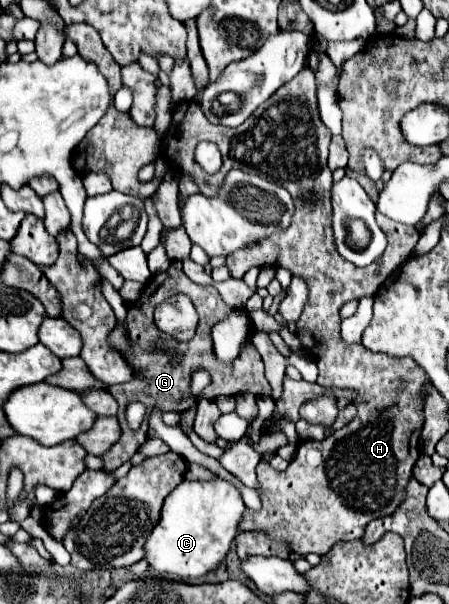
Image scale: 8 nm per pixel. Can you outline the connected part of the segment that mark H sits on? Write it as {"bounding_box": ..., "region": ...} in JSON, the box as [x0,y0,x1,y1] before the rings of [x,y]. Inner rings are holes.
{"bounding_box":[175,69,429,557],"region":[[[311,69],[299,71],[289,83],[285,83],[267,103],[263,103],[243,125],[235,129],[235,135],[227,135],[227,127],[223,125],[211,125],[203,111],[199,109],[197,103],[181,103],[177,109],[177,115],[181,115],[181,125],[179,125],[179,151],[175,153],[175,169],[181,167],[183,173],[191,173],[195,181],[199,183],[203,195],[215,197],[219,193],[219,187],[227,173],[231,169],[241,169],[251,175],[263,175],[265,179],[271,179],[285,187],[293,201],[295,201],[295,213],[291,217],[291,225],[287,231],[273,233],[259,243],[253,243],[245,249],[237,249],[227,257],[227,267],[235,279],[241,279],[249,267],[263,267],[263,265],[273,265],[273,267],[285,267],[293,275],[299,275],[307,281],[309,285],[309,301],[303,309],[301,323],[297,323],[297,337],[301,339],[303,347],[311,353],[317,355],[317,367],[319,367],[319,377],[317,383],[323,387],[349,387],[355,389],[361,397],[361,403],[357,403],[357,417],[345,425],[343,429],[335,431],[329,439],[323,441],[301,441],[297,447],[297,453],[289,467],[284,471],[275,471],[267,461],[261,461],[257,465],[257,481],[259,481],[259,497],[261,497],[261,509],[251,511],[247,509],[239,521],[241,531],[267,531],[275,539],[285,539],[291,545],[291,551],[305,557],[307,553],[317,553],[325,555],[337,541],[353,541],[361,539],[363,527],[377,517],[391,515],[395,507],[403,501],[407,479],[411,477],[411,469],[419,457],[419,435],[423,427],[423,395],[425,387],[429,385],[429,379],[425,371],[413,361],[413,359],[395,359],[389,355],[373,353],[367,351],[363,345],[347,345],[341,339],[341,317],[339,317],[339,307],[343,307],[351,299],[361,299],[361,297],[371,297],[375,289],[383,285],[383,281],[403,265],[403,259],[411,255],[419,233],[411,225],[397,223],[389,217],[376,212],[376,222],[387,235],[387,249],[385,253],[371,263],[369,267],[355,267],[353,263],[347,263],[335,249],[335,239],[333,239],[333,227],[331,227],[331,187],[333,187],[333,177],[327,167],[327,149],[331,141],[329,129],[321,123],[319,111],[317,111],[317,85],[315,85],[315,75]],[[199,141],[213,141],[221,155],[223,155],[223,167],[215,173],[209,175],[205,173],[199,165],[195,165],[195,147]]]}

